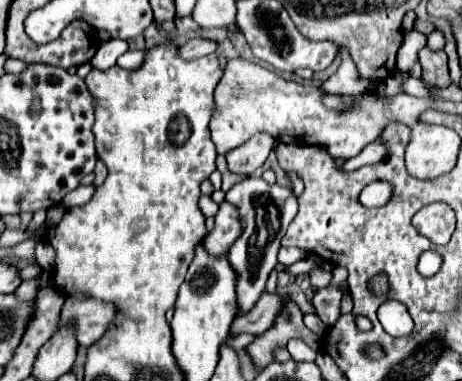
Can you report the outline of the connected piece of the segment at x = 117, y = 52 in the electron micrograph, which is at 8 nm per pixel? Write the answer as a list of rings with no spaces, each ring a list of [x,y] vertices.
[[[110,39],[106,43],[100,45],[100,49],[96,51],[96,57],[92,57],[92,65],[94,69],[110,69],[112,65],[116,65],[116,59],[128,51],[128,43],[124,39]]]

